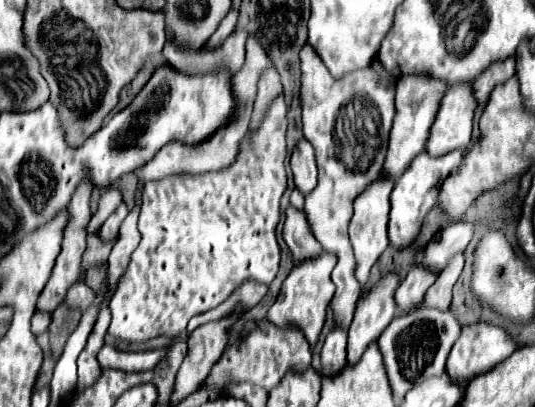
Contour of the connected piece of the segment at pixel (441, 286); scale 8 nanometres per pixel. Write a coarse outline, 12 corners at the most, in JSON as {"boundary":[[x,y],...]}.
{"boundary":[[463,254],[447,264],[421,306],[447,310],[451,288],[463,270]]}

